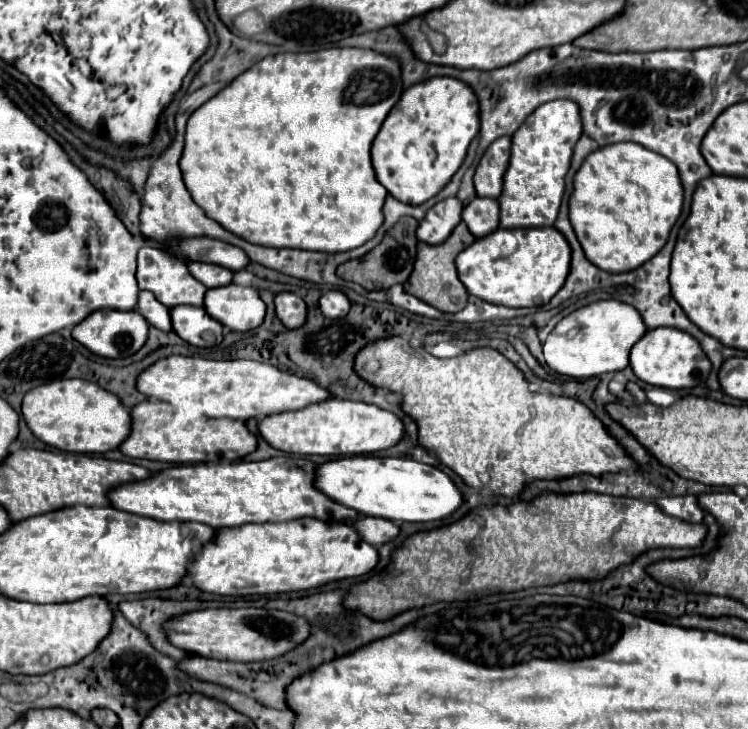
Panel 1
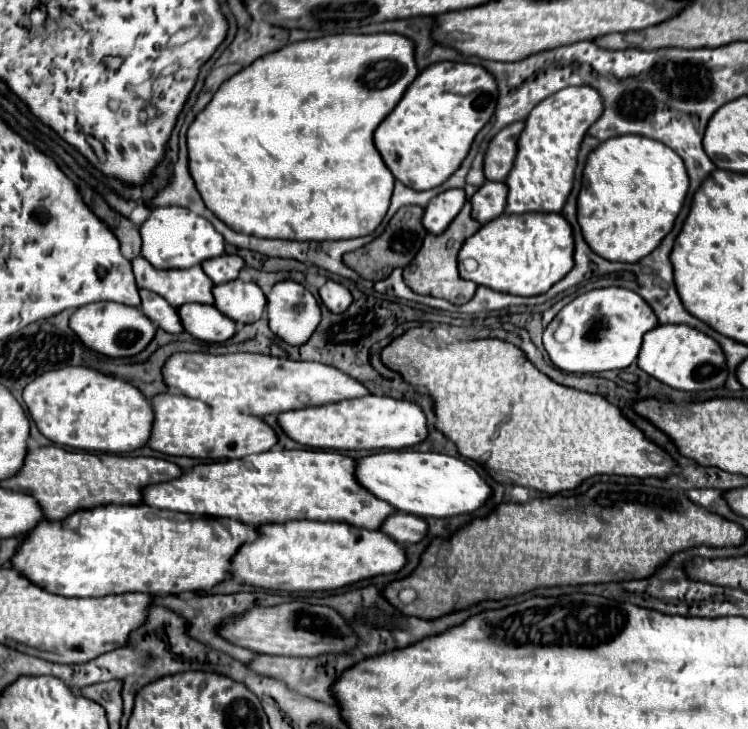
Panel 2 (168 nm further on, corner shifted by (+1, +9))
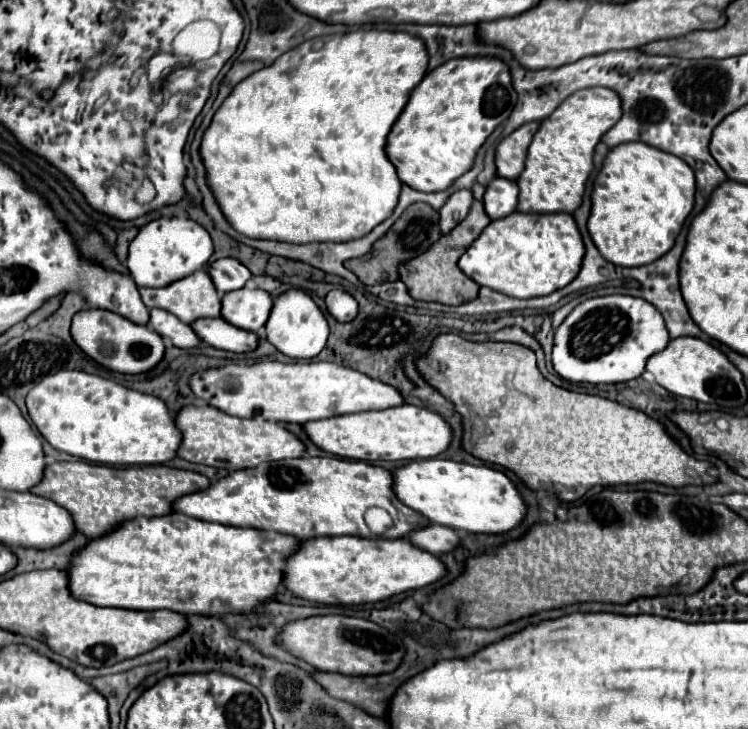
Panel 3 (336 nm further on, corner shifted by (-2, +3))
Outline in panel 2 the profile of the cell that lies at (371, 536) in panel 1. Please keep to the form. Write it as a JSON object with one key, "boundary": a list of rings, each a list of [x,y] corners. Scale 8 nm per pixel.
{"boundary":[[[394,512],[382,524],[382,532],[404,546],[418,544],[428,534],[428,522],[424,518],[406,512]]]}

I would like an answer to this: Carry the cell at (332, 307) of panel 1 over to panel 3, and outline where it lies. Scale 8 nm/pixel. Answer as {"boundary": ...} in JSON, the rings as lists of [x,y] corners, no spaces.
{"boundary":[[[331,290],[325,296],[325,304],[329,314],[339,322],[351,322],[357,316],[357,302],[343,290]]]}

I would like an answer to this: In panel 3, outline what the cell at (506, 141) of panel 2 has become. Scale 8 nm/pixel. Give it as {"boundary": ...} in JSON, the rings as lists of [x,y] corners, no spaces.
{"boundary":[[[529,122],[519,126],[515,132],[511,132],[505,140],[499,142],[495,150],[495,166],[497,166],[497,176],[515,180],[523,172],[527,148],[531,144],[533,134],[537,132],[539,122]]]}

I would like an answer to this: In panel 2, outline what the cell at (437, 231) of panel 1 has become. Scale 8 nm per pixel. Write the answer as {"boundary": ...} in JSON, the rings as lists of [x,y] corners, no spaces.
{"boundary":[[[462,188],[446,190],[430,200],[426,214],[424,214],[424,226],[430,234],[442,234],[446,226],[456,218],[456,214],[462,210],[466,202],[466,194]]]}

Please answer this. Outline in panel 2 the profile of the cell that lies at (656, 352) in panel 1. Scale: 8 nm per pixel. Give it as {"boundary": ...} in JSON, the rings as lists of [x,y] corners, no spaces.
{"boundary":[[[660,324],[656,330],[650,330],[642,342],[638,366],[658,382],[688,392],[716,390],[728,380],[726,356],[720,344],[686,324]]]}

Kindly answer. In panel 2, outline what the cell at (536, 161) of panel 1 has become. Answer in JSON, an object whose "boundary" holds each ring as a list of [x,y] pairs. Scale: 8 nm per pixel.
{"boundary":[[[572,86],[548,96],[526,118],[524,134],[518,140],[518,154],[508,174],[506,214],[560,212],[574,184],[580,142],[588,128],[602,116],[604,102],[592,86]]]}

